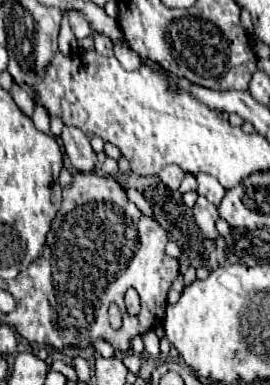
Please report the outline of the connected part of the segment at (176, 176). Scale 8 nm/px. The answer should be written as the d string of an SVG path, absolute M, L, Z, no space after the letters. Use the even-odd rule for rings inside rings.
M166 165L162 171L160 171L160 179L162 183L168 187L168 189L178 189L180 187L180 181L184 179L184 171L178 167L178 165Z

